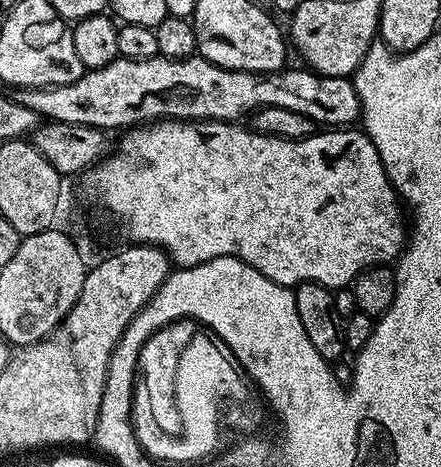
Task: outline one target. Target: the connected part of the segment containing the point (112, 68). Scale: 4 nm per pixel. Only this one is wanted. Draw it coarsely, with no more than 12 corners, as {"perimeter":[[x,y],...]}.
{"perimeter":[[117,59],[24,88],[40,118],[103,130],[238,122],[280,106],[359,123],[353,79]]}

